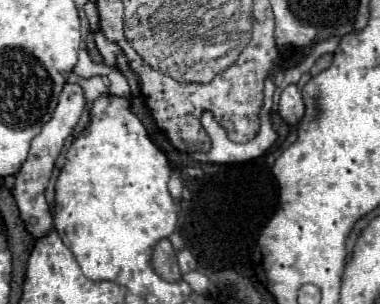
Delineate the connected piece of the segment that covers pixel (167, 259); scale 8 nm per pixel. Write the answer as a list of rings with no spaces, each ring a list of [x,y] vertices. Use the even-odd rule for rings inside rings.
[[[163,239],[155,249],[153,249],[153,267],[155,271],[165,279],[165,281],[171,281],[171,283],[177,283],[181,281],[181,271],[179,271],[179,265],[177,265],[177,253],[171,245],[169,239]]]

